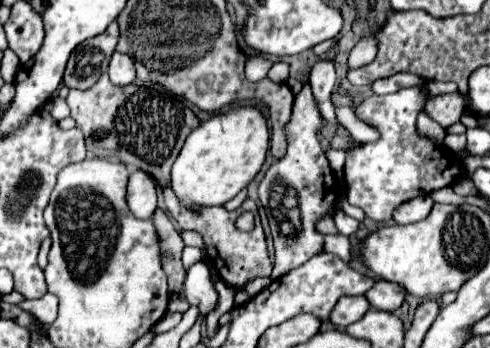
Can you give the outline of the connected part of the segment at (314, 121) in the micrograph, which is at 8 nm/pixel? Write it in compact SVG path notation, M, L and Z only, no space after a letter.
M305 84L303 90L295 96L293 116L285 128L289 142L287 154L267 170L265 178L259 184L259 200L267 212L275 242L275 264L271 280L287 274L289 270L305 264L309 258L323 252L325 242L323 236L315 230L315 220L319 220L323 212L331 208L339 192L329 162L325 158L325 150L317 140L321 124L323 120L315 98L311 96L311 86Z

